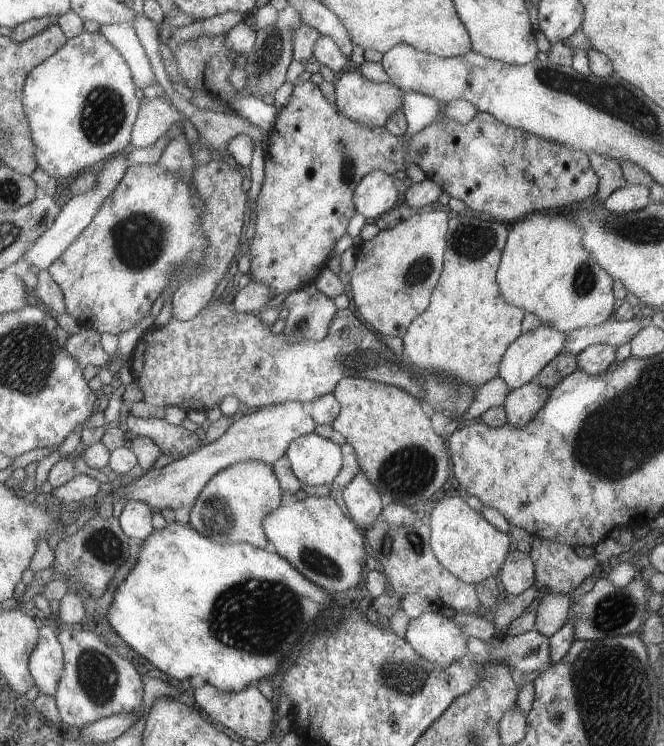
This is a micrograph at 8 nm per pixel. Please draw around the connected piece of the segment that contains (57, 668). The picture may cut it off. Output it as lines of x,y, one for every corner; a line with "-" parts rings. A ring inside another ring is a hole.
41,623
39,642
29,658
29,670
37,690
45,696
54,696
62,676
62,645
57,637
56,625

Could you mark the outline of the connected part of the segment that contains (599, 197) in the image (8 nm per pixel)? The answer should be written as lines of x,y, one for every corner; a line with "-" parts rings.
586,152
586,154
599,177
595,200
603,202
614,190
627,186
621,167
616,160
611,160
607,156
599,156
597,152

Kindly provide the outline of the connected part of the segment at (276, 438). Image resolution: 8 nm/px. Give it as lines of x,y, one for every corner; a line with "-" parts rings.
297,401
259,407
256,412
234,420
234,423
213,442
200,446
161,468
151,468
127,485
119,486
110,494
111,504
118,500
137,500
150,505
157,512
162,508
171,508
172,511
177,508
190,510
202,488
222,468
245,460
259,460
272,465
275,460
286,454
287,448
298,436
314,432
315,425
314,419
303,412
302,404

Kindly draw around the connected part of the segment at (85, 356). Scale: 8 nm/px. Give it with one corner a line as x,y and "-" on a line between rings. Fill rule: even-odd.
82,328
66,338
65,350
76,360
79,368
85,368
89,364
101,365
110,356
103,352
99,339
100,333
95,329

